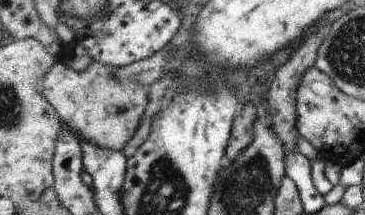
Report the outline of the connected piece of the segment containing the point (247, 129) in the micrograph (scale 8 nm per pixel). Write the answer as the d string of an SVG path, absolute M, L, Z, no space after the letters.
M245 104L241 114L237 114L233 121L232 140L228 146L228 160L233 162L237 156L245 152L245 148L253 142L255 138L255 122L257 122L257 107L253 104Z

